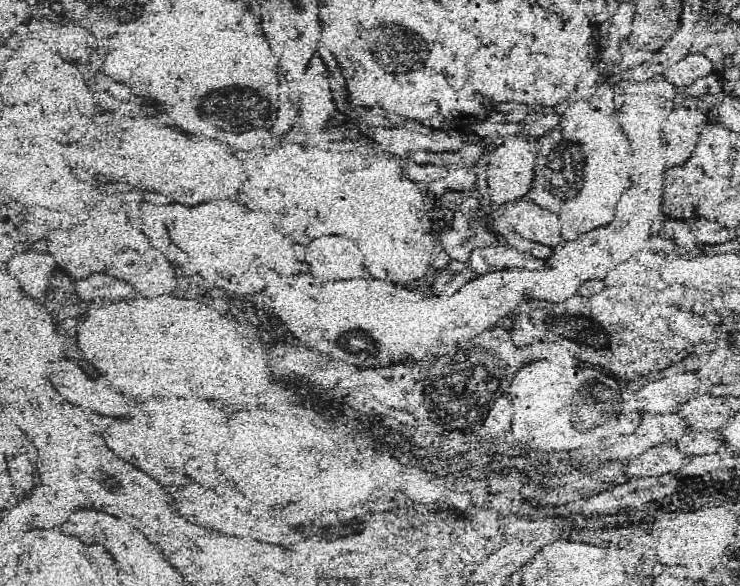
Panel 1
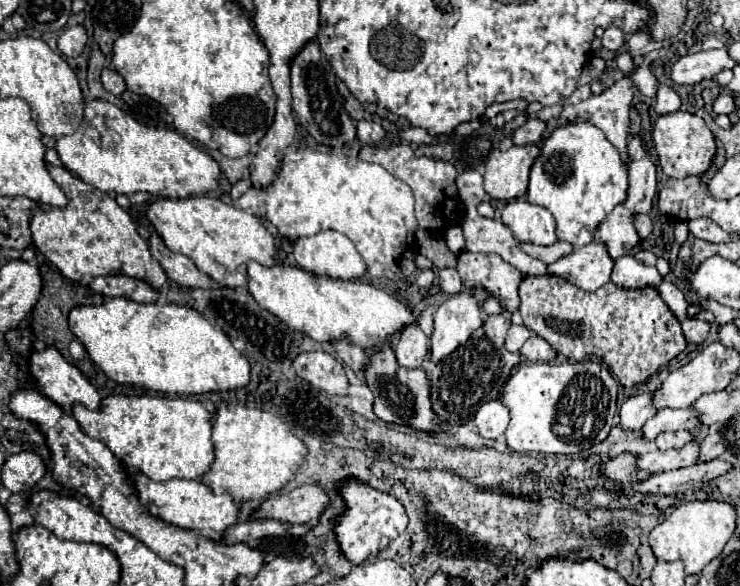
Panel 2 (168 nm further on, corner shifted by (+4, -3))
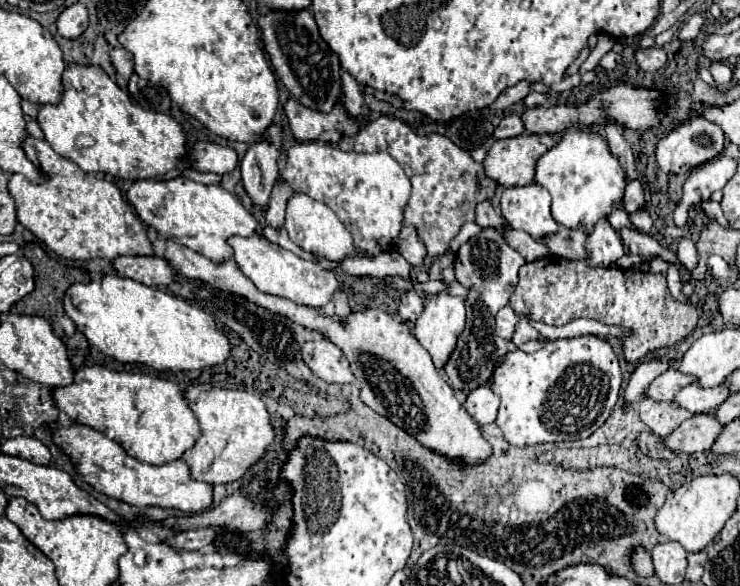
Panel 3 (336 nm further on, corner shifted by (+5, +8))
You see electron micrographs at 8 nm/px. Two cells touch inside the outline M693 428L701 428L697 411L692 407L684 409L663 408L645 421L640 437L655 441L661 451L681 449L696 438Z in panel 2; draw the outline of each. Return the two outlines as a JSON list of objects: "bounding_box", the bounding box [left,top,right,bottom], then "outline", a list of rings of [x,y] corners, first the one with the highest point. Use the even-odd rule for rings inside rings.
[{"bounding_box":[640,407,701,441],"outline":[[[692,407],[684,409],[663,408],[655,416],[645,421],[640,430],[640,437],[645,441],[654,441],[663,432],[687,430],[695,432],[693,428],[701,428],[697,411]]]},{"bounding_box":[655,430,696,451],"outline":[[[677,430],[672,432],[663,432],[660,436],[657,436],[655,444],[661,451],[669,449],[681,449],[689,442],[696,438],[693,432],[687,430]]]}]

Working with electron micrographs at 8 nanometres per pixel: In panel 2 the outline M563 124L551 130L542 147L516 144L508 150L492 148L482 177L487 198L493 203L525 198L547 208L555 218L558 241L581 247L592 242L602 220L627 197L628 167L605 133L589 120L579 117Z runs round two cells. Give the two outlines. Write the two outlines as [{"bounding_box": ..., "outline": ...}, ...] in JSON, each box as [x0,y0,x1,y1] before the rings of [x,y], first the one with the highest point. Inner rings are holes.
[{"bounding_box":[525,117,628,247],"outline":[[[581,117],[551,130],[551,136],[540,147],[540,154],[531,165],[530,179],[525,199],[531,204],[547,208],[556,222],[558,241],[569,242],[574,247],[590,244],[602,220],[617,204],[627,197],[628,167],[621,159],[621,153],[605,136],[601,129]]]},{"bounding_box":[484,145,540,203],"outline":[[[514,145],[508,150],[492,148],[489,151],[488,157],[485,158],[484,189],[487,198],[497,203],[496,200],[503,200],[501,203],[510,200],[526,197],[528,182],[530,179],[531,165],[540,154],[538,145]]]}]

